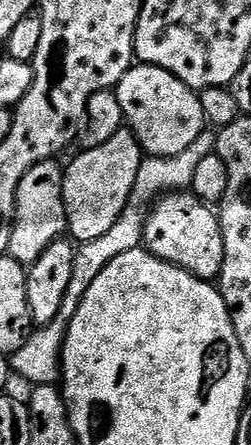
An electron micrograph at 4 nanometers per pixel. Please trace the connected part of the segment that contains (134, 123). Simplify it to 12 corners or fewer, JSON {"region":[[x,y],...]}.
{"region":[[132,65],[114,93],[147,155],[182,153],[205,129],[200,96]]}

